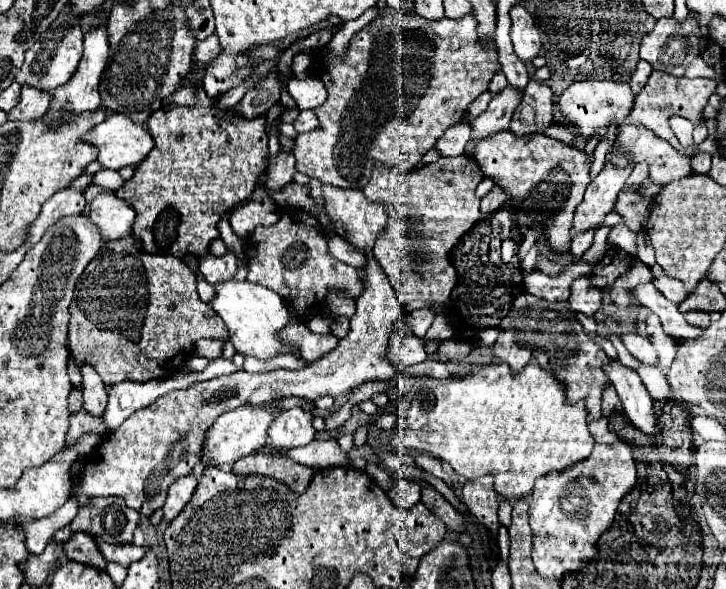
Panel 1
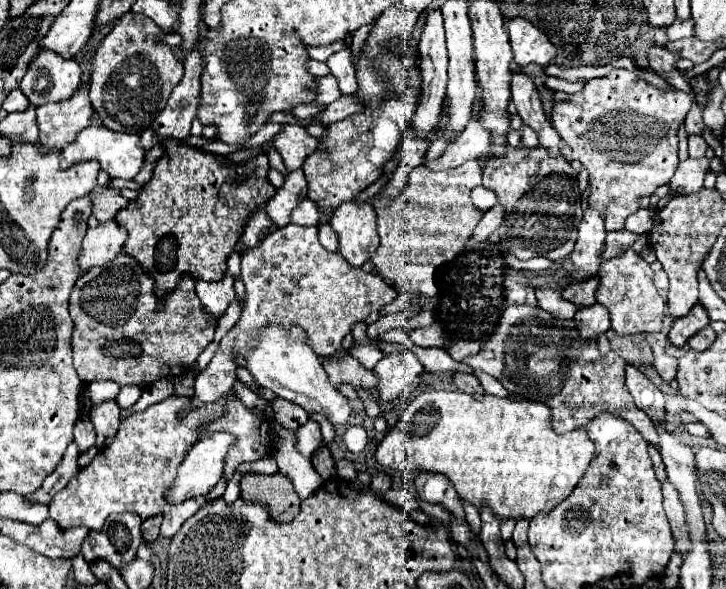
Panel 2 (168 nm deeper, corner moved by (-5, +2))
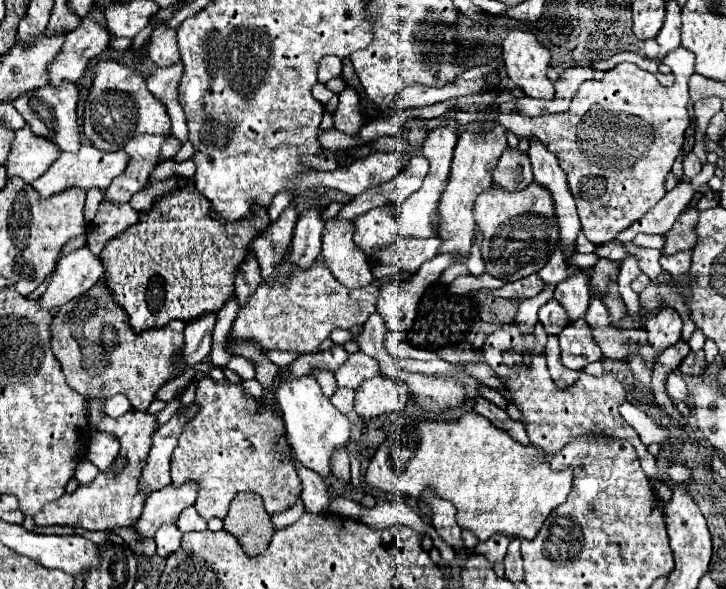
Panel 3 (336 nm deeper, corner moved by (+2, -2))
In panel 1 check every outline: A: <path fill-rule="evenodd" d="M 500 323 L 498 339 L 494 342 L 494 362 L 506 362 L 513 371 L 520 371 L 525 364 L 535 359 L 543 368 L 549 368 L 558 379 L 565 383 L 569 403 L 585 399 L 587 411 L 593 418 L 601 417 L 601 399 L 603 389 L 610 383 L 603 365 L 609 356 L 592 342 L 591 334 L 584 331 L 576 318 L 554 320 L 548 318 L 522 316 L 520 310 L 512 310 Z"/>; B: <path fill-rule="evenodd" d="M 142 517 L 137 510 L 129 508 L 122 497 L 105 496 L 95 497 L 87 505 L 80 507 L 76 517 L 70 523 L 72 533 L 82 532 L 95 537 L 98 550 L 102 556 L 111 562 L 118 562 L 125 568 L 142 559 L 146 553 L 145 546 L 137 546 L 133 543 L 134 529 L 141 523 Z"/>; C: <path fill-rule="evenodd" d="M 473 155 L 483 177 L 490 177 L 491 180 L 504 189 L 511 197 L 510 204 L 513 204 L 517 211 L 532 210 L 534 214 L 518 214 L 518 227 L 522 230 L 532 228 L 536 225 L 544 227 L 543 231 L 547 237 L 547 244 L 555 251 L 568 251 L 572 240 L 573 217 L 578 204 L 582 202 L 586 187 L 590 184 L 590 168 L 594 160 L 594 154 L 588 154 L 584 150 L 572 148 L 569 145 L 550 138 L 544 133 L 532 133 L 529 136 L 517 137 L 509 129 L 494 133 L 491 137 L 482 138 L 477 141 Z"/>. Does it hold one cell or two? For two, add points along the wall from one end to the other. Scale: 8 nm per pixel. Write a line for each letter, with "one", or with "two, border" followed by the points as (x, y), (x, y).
A: one
B: two, border (95, 537), (98, 536), (110, 544), (132, 542)
C: one

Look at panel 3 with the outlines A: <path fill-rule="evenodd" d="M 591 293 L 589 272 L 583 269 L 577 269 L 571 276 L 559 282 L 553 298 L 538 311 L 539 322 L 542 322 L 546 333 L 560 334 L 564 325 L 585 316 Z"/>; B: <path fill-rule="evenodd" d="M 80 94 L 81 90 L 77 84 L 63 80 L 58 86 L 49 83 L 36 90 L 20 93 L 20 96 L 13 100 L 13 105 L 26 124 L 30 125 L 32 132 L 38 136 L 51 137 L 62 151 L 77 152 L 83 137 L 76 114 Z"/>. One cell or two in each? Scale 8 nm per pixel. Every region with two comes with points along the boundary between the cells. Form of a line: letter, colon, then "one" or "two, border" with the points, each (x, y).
A: two, border (553, 298), (563, 306), (570, 321)
B: one

